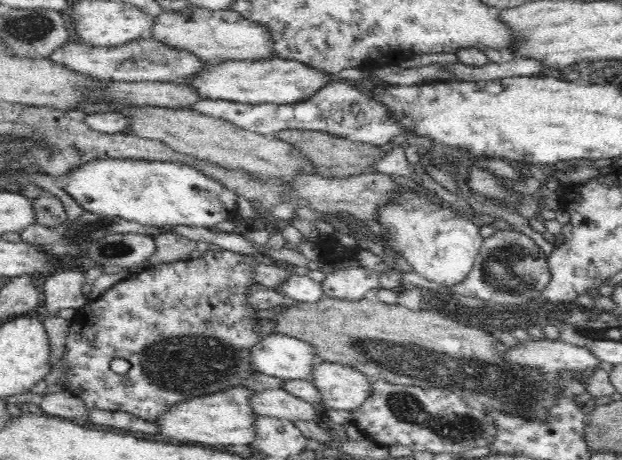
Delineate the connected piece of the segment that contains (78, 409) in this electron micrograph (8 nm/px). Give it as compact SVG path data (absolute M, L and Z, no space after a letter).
M69 390L47 395L40 402L40 406L48 415L80 423L87 420L91 410L85 400L74 395Z

